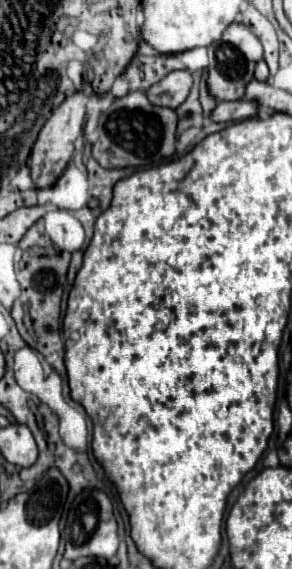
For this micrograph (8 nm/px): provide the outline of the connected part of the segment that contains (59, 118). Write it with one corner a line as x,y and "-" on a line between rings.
80,89
74,91
74,95
68,95
58,109
52,111
50,119
44,123
44,127
40,129
40,135
32,147
30,153
30,171
32,171
32,181
38,189
42,187
50,187
58,175
64,171
64,167
68,165
72,153
74,153
74,143
76,139
82,135
84,131
84,121
86,121
86,103
88,103
88,95

